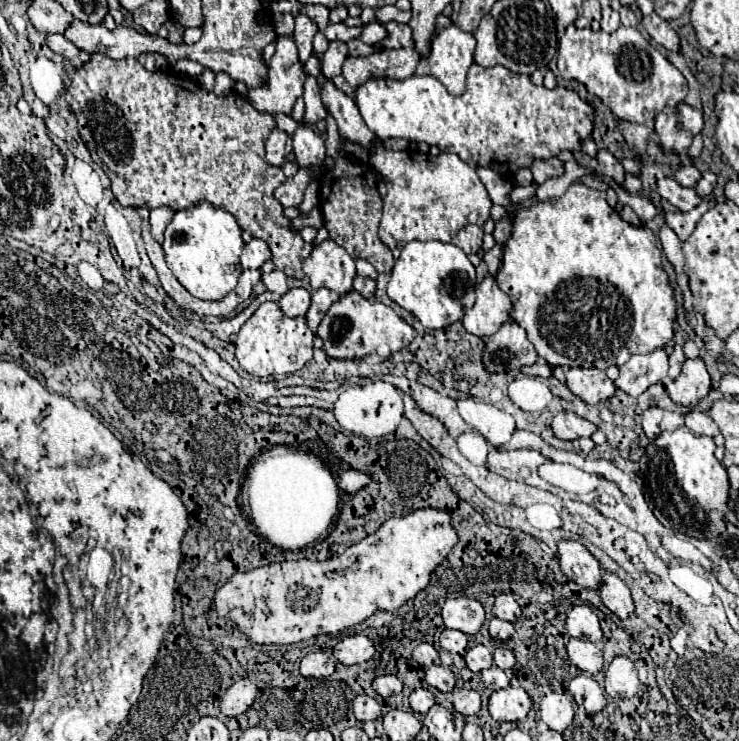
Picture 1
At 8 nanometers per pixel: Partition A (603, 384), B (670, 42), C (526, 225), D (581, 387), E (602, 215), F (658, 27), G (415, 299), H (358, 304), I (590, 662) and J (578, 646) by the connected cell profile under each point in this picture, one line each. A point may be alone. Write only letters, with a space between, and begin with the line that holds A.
A D
B F
C E
G
H
I J

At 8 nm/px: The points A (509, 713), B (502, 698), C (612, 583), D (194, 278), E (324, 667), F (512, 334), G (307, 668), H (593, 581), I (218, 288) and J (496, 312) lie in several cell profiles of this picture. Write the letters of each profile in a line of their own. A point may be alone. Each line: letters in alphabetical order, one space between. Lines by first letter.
A B
C
D I
E G
F
H
J

